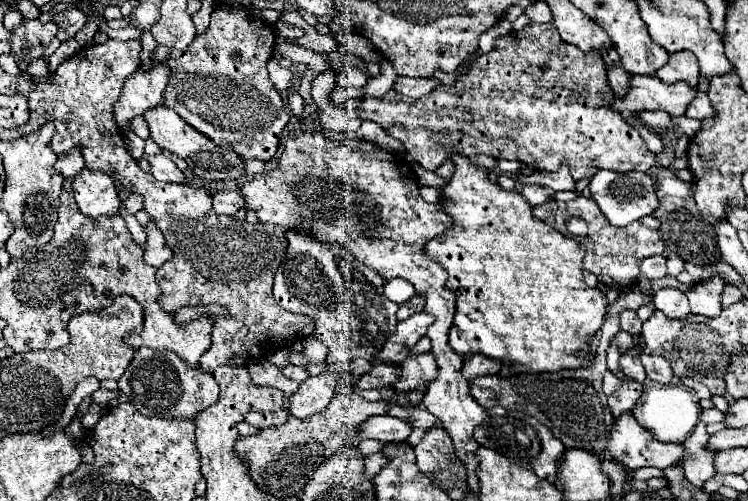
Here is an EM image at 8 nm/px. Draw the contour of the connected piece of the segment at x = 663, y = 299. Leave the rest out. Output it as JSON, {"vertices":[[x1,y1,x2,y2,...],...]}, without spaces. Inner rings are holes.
{"vertices":[[661,288,659,292,655,292,653,304,671,320,681,320,691,314,687,296,675,288]]}

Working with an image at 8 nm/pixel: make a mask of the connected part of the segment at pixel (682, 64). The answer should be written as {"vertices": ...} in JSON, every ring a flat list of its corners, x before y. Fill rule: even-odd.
{"vertices":[[673,52,669,56,669,62,657,70,655,76,663,82,687,82,695,88,699,80,699,64,691,52]]}

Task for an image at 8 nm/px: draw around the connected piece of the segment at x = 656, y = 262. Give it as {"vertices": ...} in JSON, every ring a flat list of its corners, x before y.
{"vertices":[[649,256,643,260,641,264,641,272,645,276,649,276,649,280,655,280,655,278,663,278,667,274,667,268,665,268,665,256]]}

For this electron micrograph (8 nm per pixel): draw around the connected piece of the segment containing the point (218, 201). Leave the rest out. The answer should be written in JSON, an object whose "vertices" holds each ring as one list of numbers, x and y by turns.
{"vertices":[[239,190,219,192,213,196,213,208,219,216,233,216,239,208,243,208,243,196,239,196]]}

